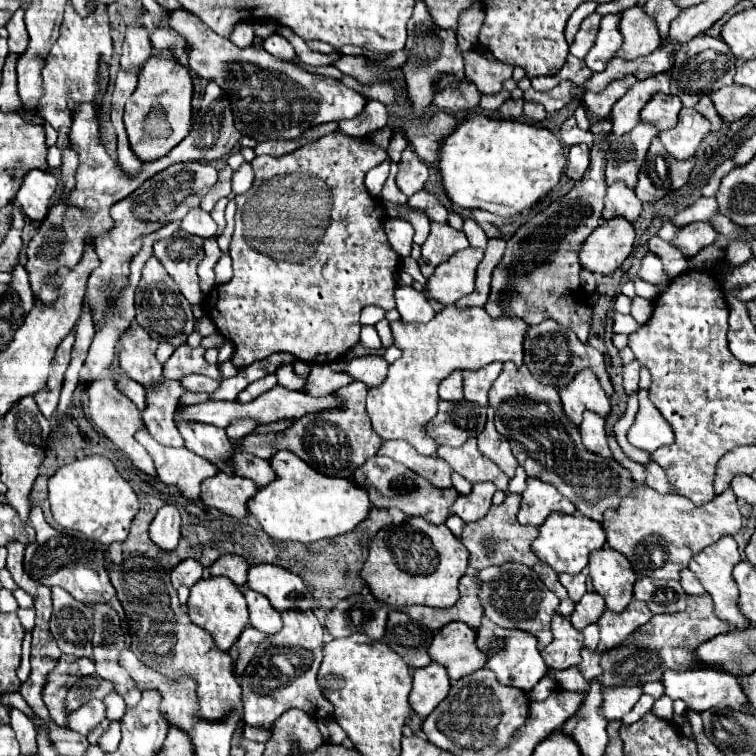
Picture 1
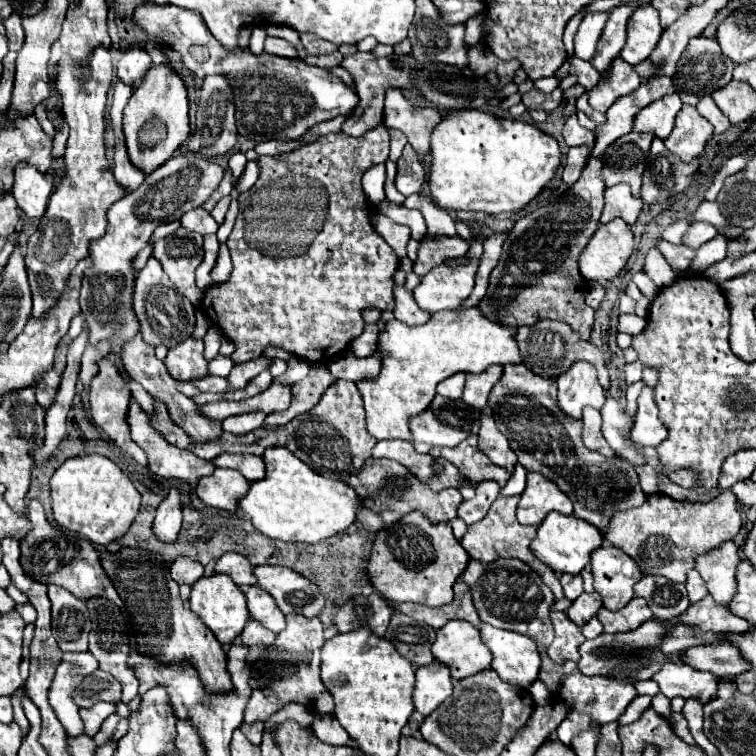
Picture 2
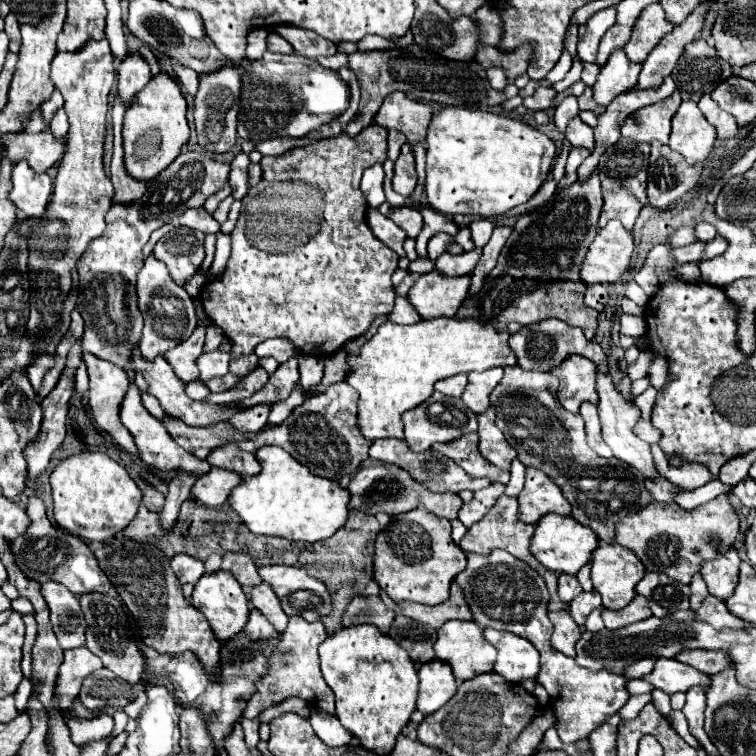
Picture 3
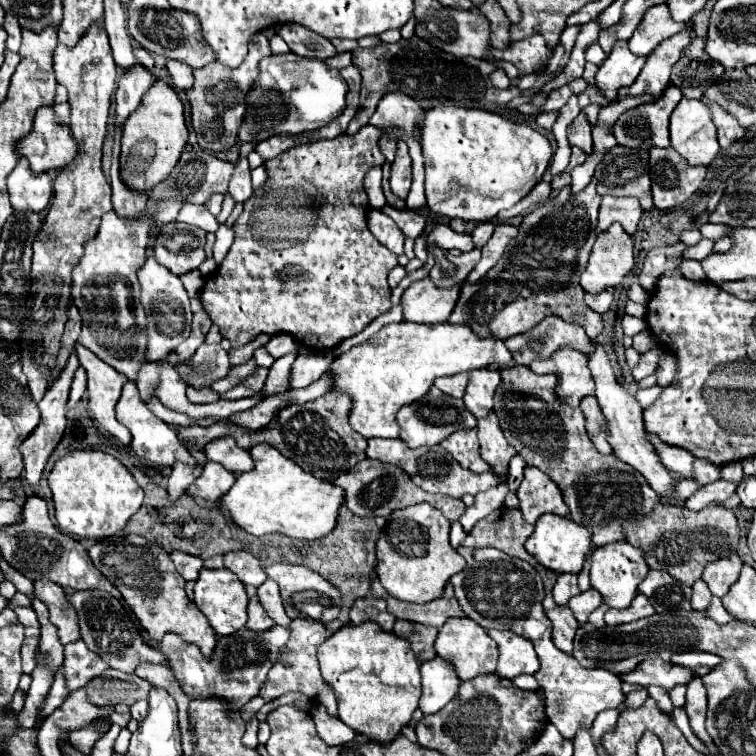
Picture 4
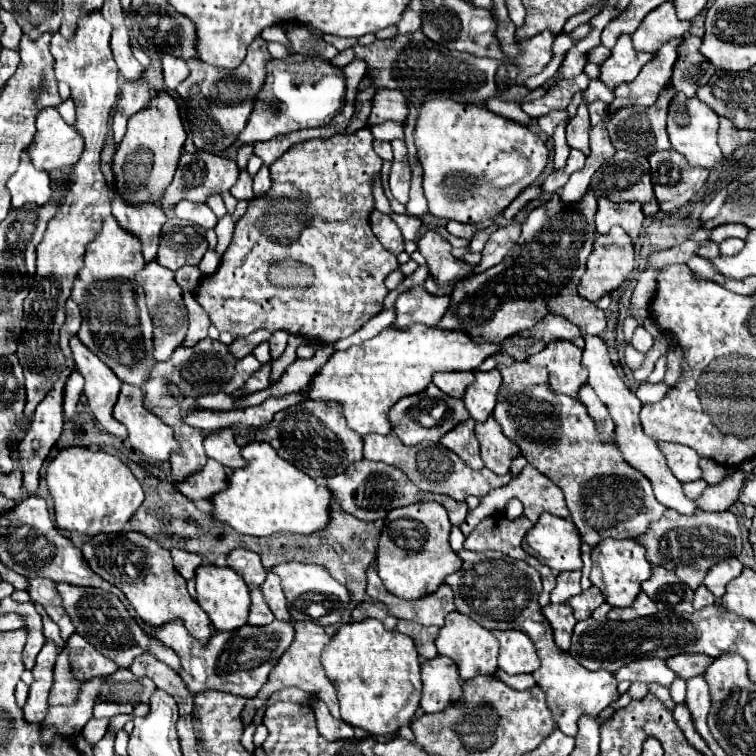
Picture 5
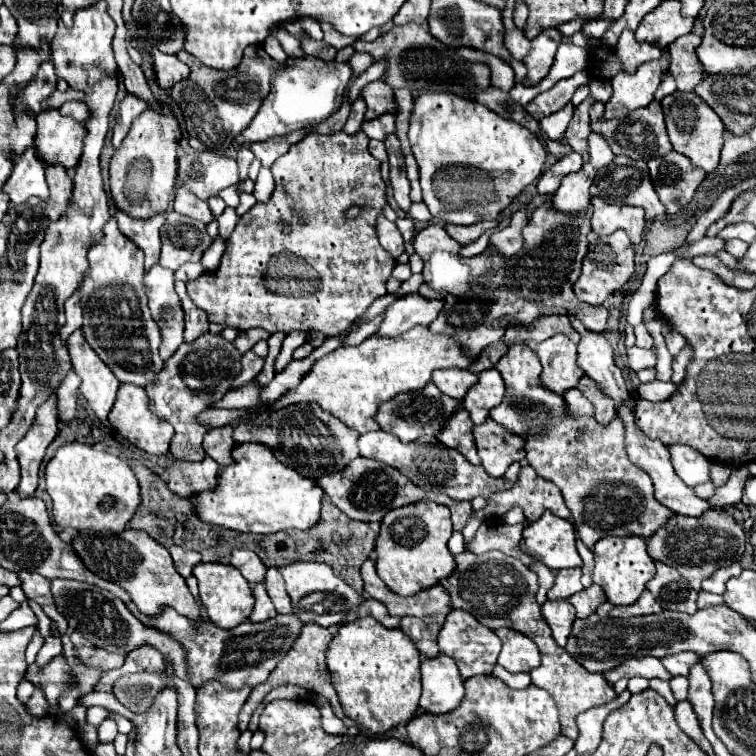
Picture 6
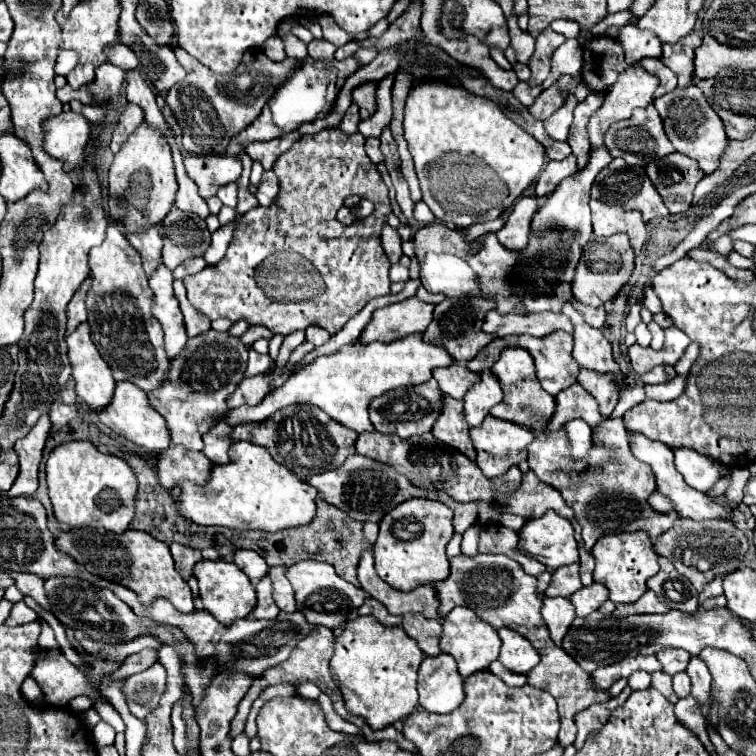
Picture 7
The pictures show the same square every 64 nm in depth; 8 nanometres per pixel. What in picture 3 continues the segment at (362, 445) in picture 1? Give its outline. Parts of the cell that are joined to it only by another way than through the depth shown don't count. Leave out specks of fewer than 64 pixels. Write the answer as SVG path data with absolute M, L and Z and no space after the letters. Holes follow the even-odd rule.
M338 382L332 384L326 392L312 396L306 400L304 406L294 410L284 424L272 426L266 424L252 440L238 442L244 450L258 450L266 444L276 444L290 452L300 464L304 464L312 474L338 480L350 472L356 472L360 462L368 458L368 448L372 440L366 440L358 430L358 396L356 390L346 384Z

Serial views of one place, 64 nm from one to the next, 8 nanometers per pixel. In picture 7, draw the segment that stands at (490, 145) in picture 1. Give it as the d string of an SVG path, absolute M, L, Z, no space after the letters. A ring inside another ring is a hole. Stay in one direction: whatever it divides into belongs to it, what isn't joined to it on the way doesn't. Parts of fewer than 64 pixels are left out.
M438 82L418 84L408 94L404 136L408 140L408 150L416 164L418 180L422 186L422 200L428 204L436 220L456 228L496 220L534 182L546 162L544 146L518 124L514 124L510 118L506 118L494 102L474 96L464 88L446 86Z

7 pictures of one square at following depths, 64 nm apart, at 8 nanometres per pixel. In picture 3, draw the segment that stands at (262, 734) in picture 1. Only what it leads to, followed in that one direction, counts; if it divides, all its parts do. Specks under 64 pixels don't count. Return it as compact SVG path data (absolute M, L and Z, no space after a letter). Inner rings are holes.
M242 718L242 720L240 720L240 726L242 726L244 734L246 734L246 744L248 744L248 746L256 746L256 744L260 742L260 738L258 738L258 728L260 728L260 720L258 720L258 718L254 718L254 720Z

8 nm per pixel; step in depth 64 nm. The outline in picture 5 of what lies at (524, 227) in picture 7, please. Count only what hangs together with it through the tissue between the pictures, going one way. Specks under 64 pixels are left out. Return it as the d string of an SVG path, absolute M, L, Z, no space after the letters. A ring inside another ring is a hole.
M512 222L508 226L502 226L498 230L494 230L490 234L490 240L486 242L484 250L482 250L482 260L474 268L472 276L480 274L480 272L484 272L488 268L492 268L494 264L498 264L506 256L508 248L512 248L512 244L516 244L518 236L520 236L520 224L518 222Z

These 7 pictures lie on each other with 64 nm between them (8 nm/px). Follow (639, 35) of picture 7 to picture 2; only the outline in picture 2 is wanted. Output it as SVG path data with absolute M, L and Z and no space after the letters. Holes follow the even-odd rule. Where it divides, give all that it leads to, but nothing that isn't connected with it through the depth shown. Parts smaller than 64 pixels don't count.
M614 60L612 62L612 76L608 80L598 82L590 92L588 92L588 102L594 110L606 112L620 96L634 92L640 86L640 76L632 72L632 66L624 60Z

